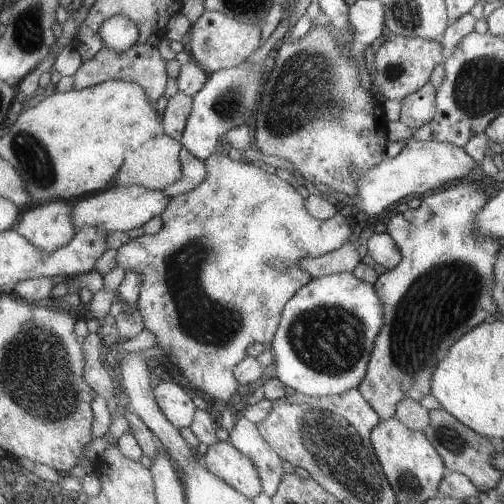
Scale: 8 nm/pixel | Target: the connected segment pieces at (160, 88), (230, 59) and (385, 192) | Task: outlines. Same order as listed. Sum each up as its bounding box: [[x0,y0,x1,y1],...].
[[73,44,169,104],[191,10,263,74],[355,140,479,216]]

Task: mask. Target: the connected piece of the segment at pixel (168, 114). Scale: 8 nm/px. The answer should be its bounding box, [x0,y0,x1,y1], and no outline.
[163,90,195,142]

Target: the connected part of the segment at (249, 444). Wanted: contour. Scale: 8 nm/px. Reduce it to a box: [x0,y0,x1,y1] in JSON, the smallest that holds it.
[229,416,285,498]

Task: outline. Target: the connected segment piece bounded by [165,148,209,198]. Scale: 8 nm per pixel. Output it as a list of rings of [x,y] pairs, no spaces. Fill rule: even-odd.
[[[183,148],[183,150],[181,150],[181,160],[183,160],[181,164],[183,164],[185,176],[183,176],[179,182],[175,182],[173,186],[169,186],[169,188],[165,190],[171,198],[177,198],[177,196],[181,196],[181,194],[187,194],[187,192],[199,188],[199,186],[207,180],[207,176],[209,176],[207,160],[199,158],[199,156],[193,154],[189,148]]]

